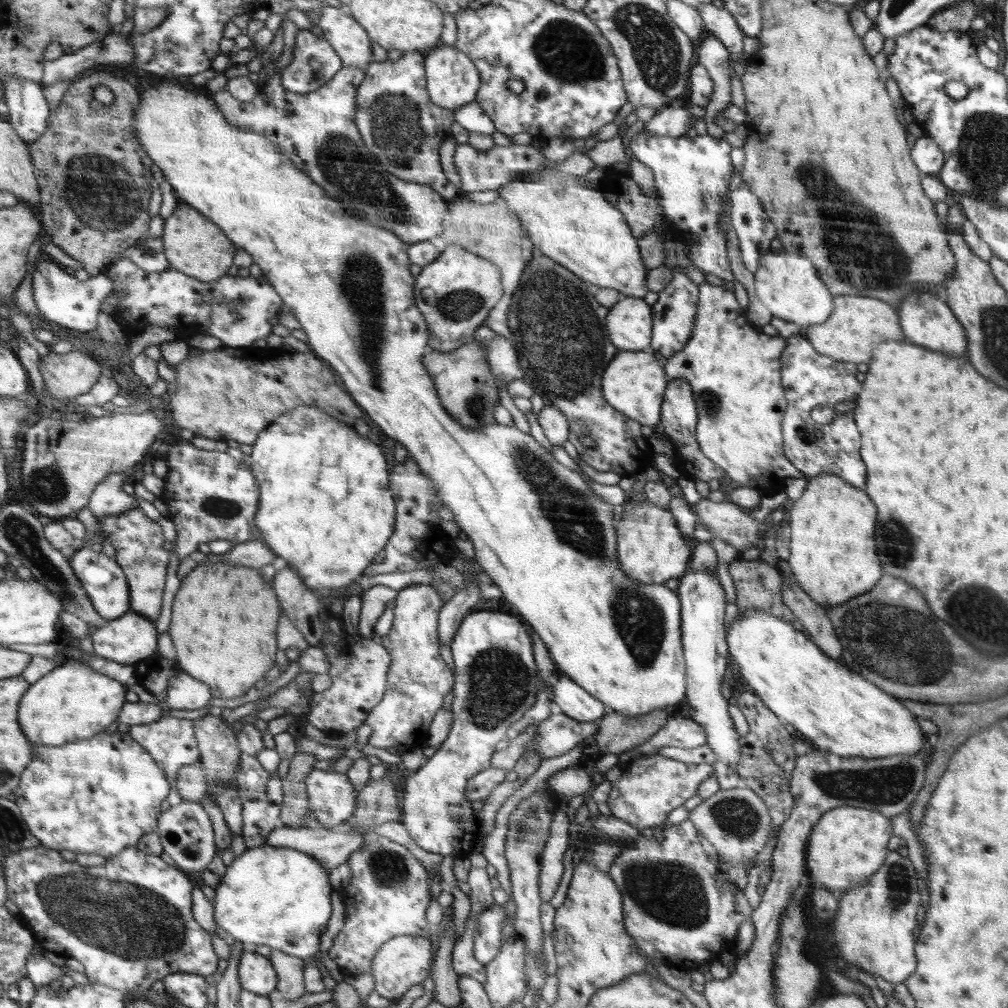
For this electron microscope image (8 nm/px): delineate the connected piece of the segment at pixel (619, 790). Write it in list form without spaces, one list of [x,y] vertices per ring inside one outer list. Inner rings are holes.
[[[656,754],[627,766],[620,780],[611,784],[606,804],[612,816],[630,823],[639,831],[650,827],[656,829],[656,824],[663,824],[668,814],[694,796],[702,782],[712,777],[714,772],[713,765],[682,763]]]

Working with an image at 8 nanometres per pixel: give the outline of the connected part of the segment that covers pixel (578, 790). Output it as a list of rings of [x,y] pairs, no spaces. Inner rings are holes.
[[[579,765],[556,771],[544,783],[550,785],[556,793],[563,794],[567,803],[574,796],[584,795],[590,787],[595,786],[591,775],[586,773]]]

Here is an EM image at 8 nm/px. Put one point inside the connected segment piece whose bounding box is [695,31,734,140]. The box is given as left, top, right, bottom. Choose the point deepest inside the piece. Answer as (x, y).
(713, 54)

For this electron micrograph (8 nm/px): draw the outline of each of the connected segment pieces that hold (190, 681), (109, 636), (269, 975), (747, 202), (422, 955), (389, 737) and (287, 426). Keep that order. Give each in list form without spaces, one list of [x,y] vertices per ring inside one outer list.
[[[185,671],[172,680],[166,696],[170,708],[180,710],[200,710],[206,706],[209,708],[210,700],[216,698],[210,684]]]
[[[134,610],[124,617],[110,621],[104,627],[98,628],[92,637],[95,646],[93,656],[111,659],[123,665],[138,666],[138,663],[154,657],[159,652],[160,637],[158,638],[158,626],[154,623],[154,619],[148,619],[146,615],[140,615]]]
[[[246,949],[239,964],[242,988],[257,995],[267,995],[277,988],[277,969],[268,962],[268,957]]]
[[[740,183],[738,189],[730,192],[729,198],[732,228],[736,230],[736,236],[738,236],[740,256],[742,256],[746,270],[754,274],[758,270],[761,258],[772,251],[770,242],[777,236],[777,229],[765,211],[759,196],[754,195],[748,183]]]
[[[402,935],[394,937],[385,946],[382,946],[372,966],[374,979],[374,992],[384,998],[397,1001],[400,997],[415,984],[422,983],[432,960],[432,943],[430,939],[416,935]]]
[[[411,584],[395,596],[396,605],[392,610],[394,614],[394,624],[388,636],[383,637],[383,646],[392,656],[392,666],[388,674],[388,689],[385,695],[366,717],[365,724],[372,728],[369,738],[370,745],[375,748],[394,748],[398,753],[408,752],[412,749],[424,749],[428,746],[429,730],[432,728],[433,718],[442,708],[442,700],[448,692],[452,691],[452,672],[448,670],[444,660],[434,660],[440,658],[438,650],[438,634],[436,634],[436,618],[439,618],[439,611],[448,598],[441,598],[441,593],[432,584]]]
[[[297,406],[297,409],[278,417],[272,425],[260,434],[252,445],[252,452],[246,458],[246,462],[250,470],[254,470],[254,474],[258,474],[258,482],[262,482],[262,514],[258,514],[258,526],[262,526],[262,539],[268,548],[275,552],[280,563],[293,566],[294,570],[298,570],[300,577],[308,587],[322,586],[322,588],[345,588],[348,584],[352,584],[368,566],[372,564],[374,556],[380,552],[380,548],[384,548],[389,542],[389,538],[393,536],[392,530],[396,528],[394,522],[394,494],[388,486],[388,464],[386,458],[380,450],[380,446],[376,446],[374,442],[360,438],[356,432],[356,428],[352,430],[352,426],[348,426],[346,422],[338,422],[333,416],[326,415],[318,406]]]

